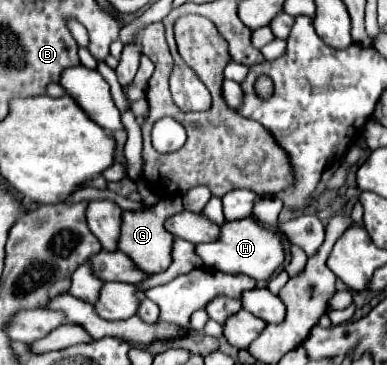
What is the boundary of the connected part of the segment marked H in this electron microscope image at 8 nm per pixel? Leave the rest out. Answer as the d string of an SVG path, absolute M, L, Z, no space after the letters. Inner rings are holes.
M241 218L233 222L225 222L221 226L221 238L217 242L195 246L197 256L201 258L203 266L221 270L221 272L241 272L255 280L267 280L283 262L283 244L277 232L257 226L251 218Z

